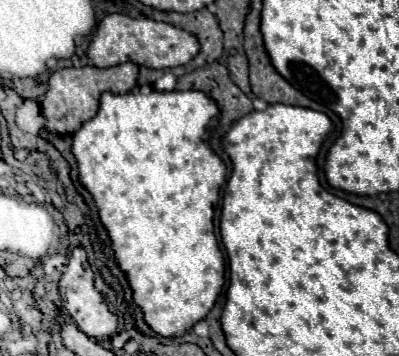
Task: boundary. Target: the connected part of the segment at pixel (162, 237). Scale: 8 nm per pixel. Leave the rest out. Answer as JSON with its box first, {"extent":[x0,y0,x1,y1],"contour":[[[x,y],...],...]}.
{"extent":[72,90,228,338],"contour":[[[200,90],[104,92],[98,114],[82,124],[72,142],[80,182],[98,206],[100,220],[132,286],[134,300],[142,308],[146,324],[164,338],[184,334],[200,322],[212,310],[224,286],[224,256],[218,248],[212,220],[228,166],[208,142],[208,126],[210,130],[216,128],[218,118],[220,108],[216,100]]]}

